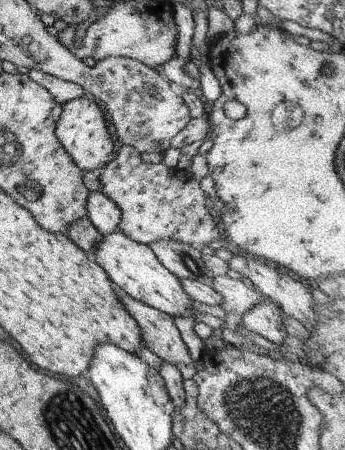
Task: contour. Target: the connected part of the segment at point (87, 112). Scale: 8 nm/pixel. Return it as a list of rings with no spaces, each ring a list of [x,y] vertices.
[[[82,96],[63,103],[54,135],[82,172],[100,171],[104,164],[108,163],[108,159],[112,159],[114,143],[108,134],[104,115],[96,103],[86,97]]]

